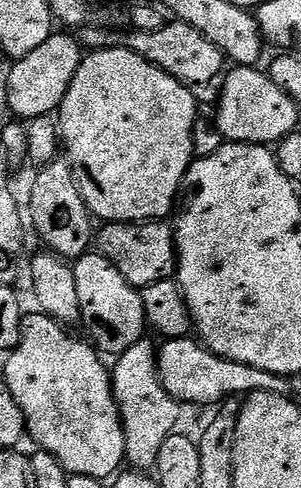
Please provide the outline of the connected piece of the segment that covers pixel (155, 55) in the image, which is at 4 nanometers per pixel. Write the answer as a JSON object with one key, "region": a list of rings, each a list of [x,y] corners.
{"region":[[[180,19],[166,23],[160,30],[148,30],[139,32],[109,32],[106,26],[87,26],[81,29],[80,40],[87,49],[99,48],[127,48],[129,52],[135,52],[142,56],[149,64],[154,64],[160,70],[167,72],[176,82],[180,82],[194,95],[199,105],[217,105],[218,98],[222,94],[222,81],[228,71],[226,55],[222,53],[200,30],[188,26]]]}

